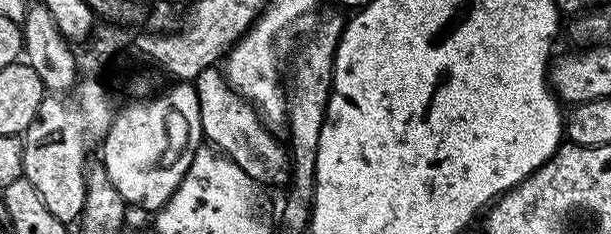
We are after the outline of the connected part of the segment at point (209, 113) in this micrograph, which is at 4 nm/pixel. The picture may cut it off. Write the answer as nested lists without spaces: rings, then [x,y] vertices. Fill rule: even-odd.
[[[218,66],[205,69],[193,80],[200,101],[202,138],[238,165],[256,184],[283,183],[289,179],[289,151],[274,139],[254,107],[227,84]]]

